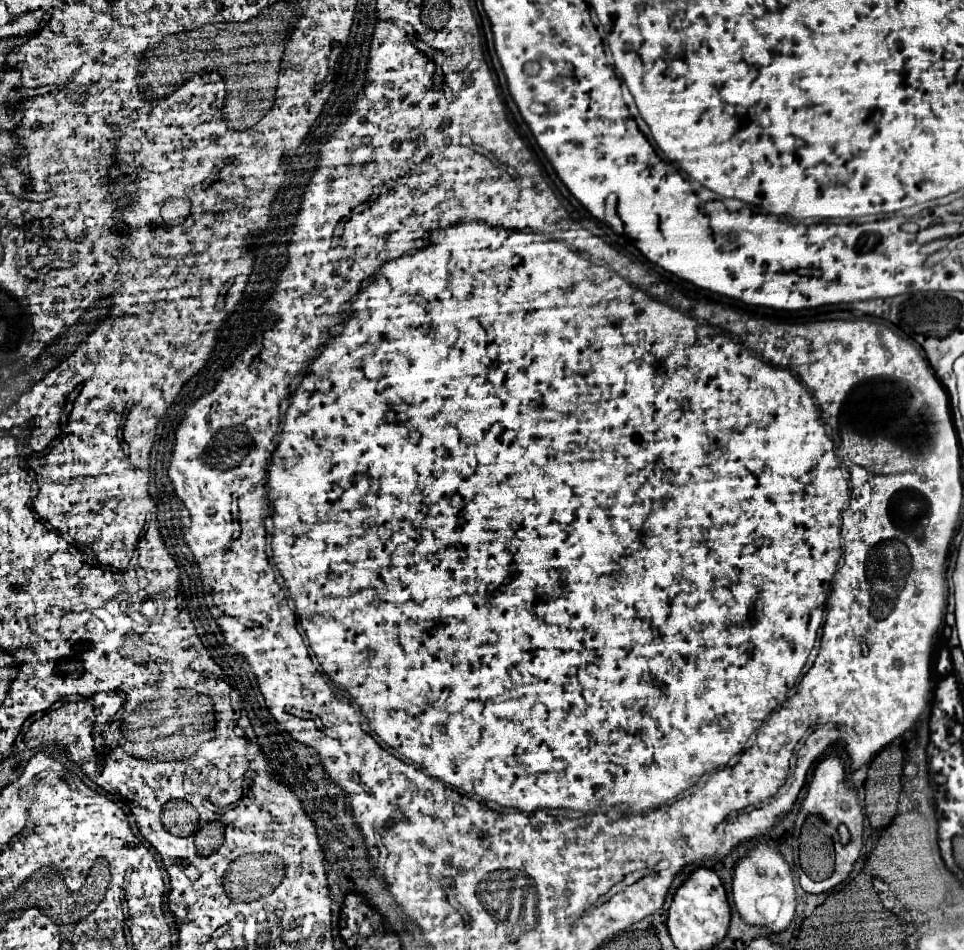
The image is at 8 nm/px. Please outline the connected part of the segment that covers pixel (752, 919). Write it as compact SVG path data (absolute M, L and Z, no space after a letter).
M758 842L734 868L732 894L736 910L742 920L752 926L764 926L770 932L784 932L796 914L796 896L794 896L794 874L786 860L766 842Z

